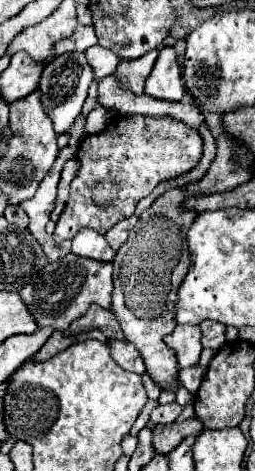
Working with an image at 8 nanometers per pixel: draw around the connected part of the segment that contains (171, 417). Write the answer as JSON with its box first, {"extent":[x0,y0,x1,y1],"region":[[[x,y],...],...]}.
{"extent":[150,402,182,424],"region":[[[172,402],[172,404],[164,404],[164,406],[158,406],[152,410],[150,414],[150,422],[154,424],[170,424],[178,418],[178,414],[182,412],[182,406],[178,402]]]}

